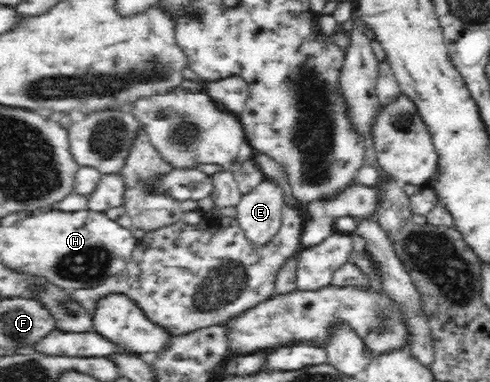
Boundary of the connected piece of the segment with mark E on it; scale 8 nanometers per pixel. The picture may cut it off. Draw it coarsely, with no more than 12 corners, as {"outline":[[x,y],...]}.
{"outline":[[267,179],[240,198],[235,217],[251,246],[283,222],[281,187]]}

